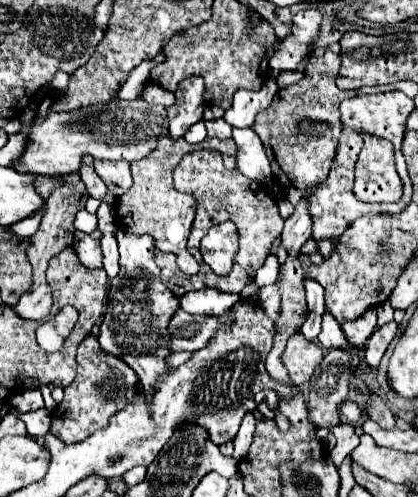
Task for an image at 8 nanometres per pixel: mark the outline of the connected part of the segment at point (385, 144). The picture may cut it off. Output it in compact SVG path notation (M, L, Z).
M368 138L368 168L366 192L360 192L362 202L396 202L402 196L402 182L394 166L394 148L390 140Z

